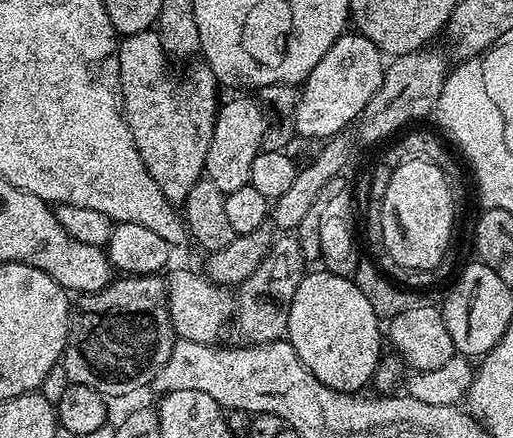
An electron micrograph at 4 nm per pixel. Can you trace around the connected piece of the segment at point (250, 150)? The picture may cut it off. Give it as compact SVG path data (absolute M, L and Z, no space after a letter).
M234 94L230 101L223 103L218 110L218 117L212 130L212 142L208 142L208 158L206 159L205 179L210 180L221 192L240 190L240 186L250 183L252 162L256 162L256 154L262 151L262 140L268 131L267 113L262 113L263 105L257 99L249 100L249 95Z

